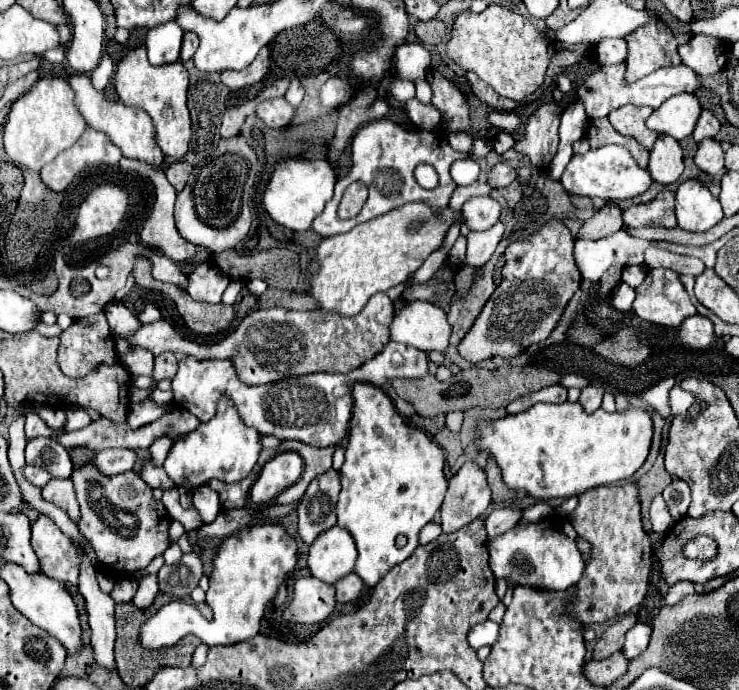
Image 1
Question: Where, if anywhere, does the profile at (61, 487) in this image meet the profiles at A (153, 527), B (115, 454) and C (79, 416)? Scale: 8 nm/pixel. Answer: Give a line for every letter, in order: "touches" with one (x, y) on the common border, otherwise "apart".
A: touches (76, 499)
B: apart
C: apart

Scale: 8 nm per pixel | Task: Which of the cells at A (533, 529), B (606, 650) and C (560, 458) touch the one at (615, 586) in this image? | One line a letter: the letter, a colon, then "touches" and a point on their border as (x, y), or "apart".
A: touches (582, 575)
B: touches (620, 616)
C: touches (602, 485)

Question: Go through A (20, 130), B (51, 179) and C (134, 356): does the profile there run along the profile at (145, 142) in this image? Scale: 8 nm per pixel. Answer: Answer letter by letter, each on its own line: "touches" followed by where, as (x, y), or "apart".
A: touches (75, 101)
B: touches (108, 137)
C: apart

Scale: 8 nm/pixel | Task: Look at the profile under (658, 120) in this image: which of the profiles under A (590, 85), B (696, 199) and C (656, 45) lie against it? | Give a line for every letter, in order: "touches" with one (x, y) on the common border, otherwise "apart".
A: touches (672, 96)
B: apart
C: apart

